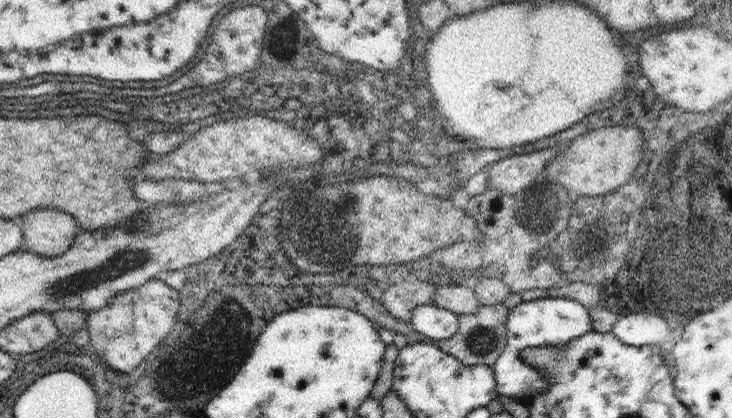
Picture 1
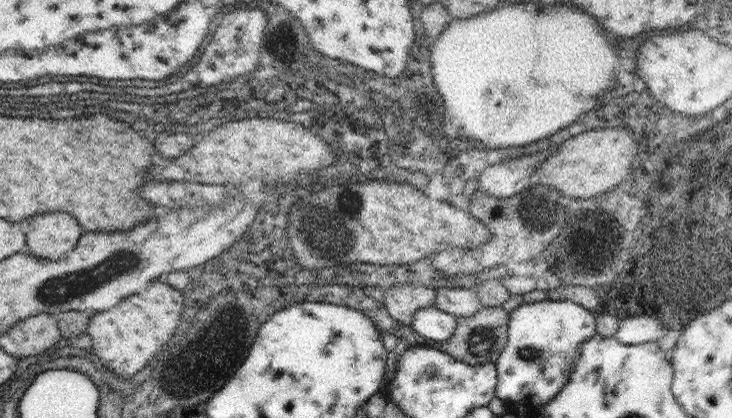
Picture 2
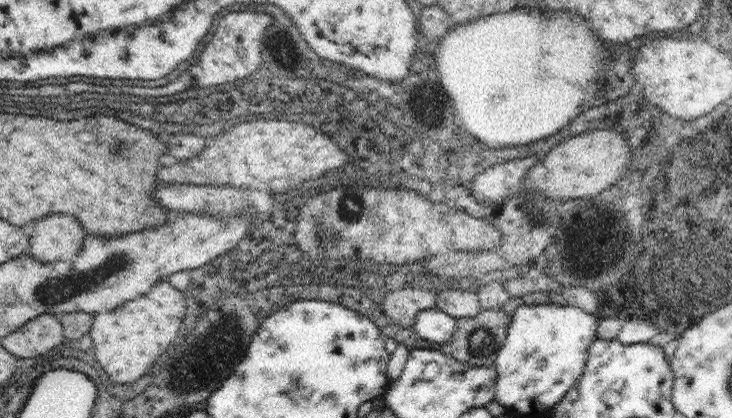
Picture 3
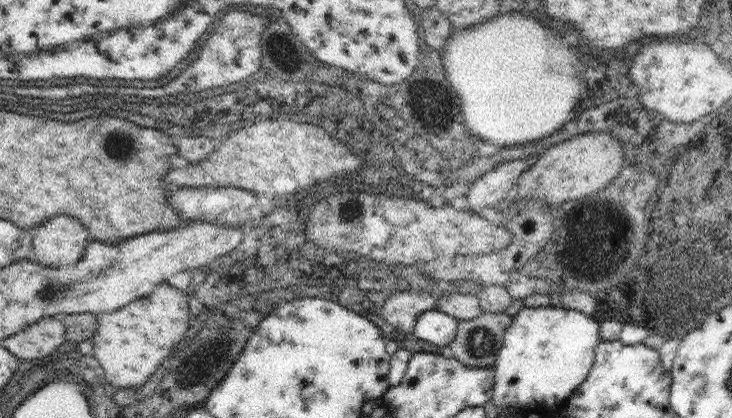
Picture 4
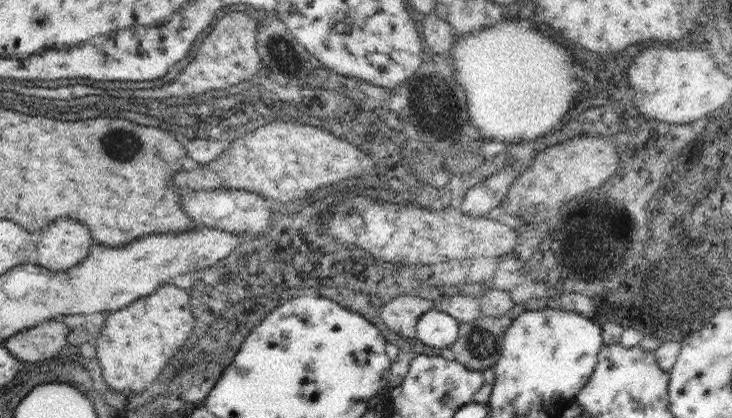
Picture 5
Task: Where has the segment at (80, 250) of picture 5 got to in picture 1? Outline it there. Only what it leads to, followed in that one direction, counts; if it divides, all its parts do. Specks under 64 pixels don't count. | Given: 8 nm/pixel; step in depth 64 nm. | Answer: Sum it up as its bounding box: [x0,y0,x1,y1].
[21,210,79,258]

